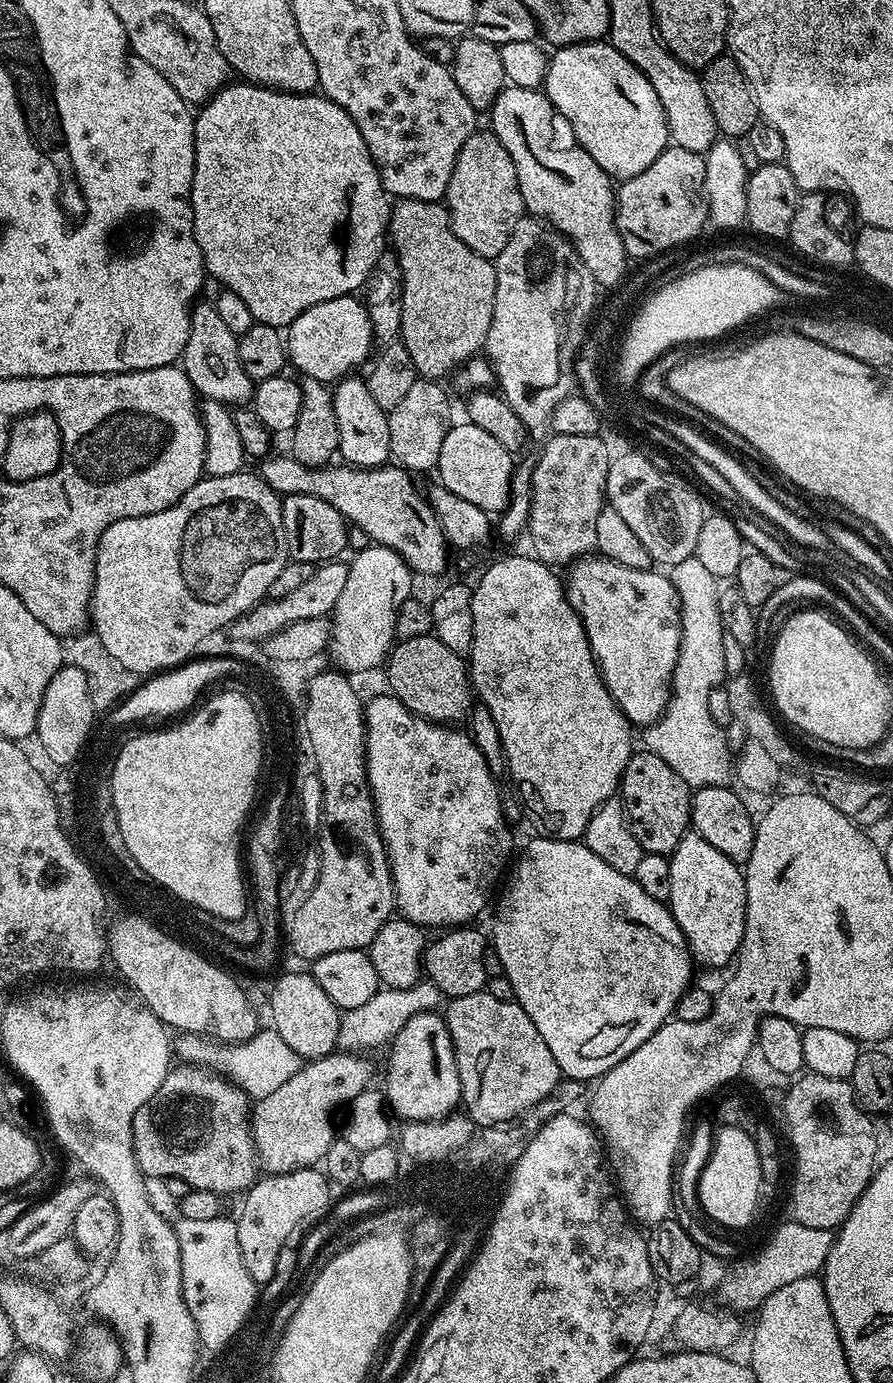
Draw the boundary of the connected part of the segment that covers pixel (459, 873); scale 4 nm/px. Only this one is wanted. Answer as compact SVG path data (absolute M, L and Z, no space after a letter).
M391 694L376 696L364 704L364 761L368 771L368 791L372 793L380 837L388 851L396 895L395 911L425 930L451 930L471 925L475 921L472 919L487 906L488 899L489 904L493 899L492 887L501 883L509 867L508 855L512 852L512 832L504 817L500 792L492 781L495 780L494 774L486 766L486 758L482 758L478 746L474 746L471 735L456 728L459 727L415 716L397 696Z

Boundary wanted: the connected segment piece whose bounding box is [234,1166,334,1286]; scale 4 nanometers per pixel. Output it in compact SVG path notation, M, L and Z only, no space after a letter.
M313 1166L277 1176L261 1175L243 1193L240 1213L234 1216L238 1230L238 1250L242 1250L242 1262L256 1285L263 1286L274 1278L281 1247L285 1245L293 1227L310 1214L327 1213L327 1208L330 1208L334 1200L328 1187L330 1181L327 1175L319 1167Z

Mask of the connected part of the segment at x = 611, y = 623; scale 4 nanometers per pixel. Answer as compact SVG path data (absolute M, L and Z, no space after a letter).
M599 554L581 558L567 569L566 591L570 606L578 614L586 630L600 676L610 690L614 702L624 712L624 717L633 726L647 726L655 722L666 710L672 672L676 669L680 653L680 602L675 586L660 570L630 570L613 560L606 560Z

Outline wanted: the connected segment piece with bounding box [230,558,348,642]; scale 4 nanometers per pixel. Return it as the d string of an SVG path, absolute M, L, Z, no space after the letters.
M337 558L327 564L318 564L314 574L310 574L307 582L302 582L302 586L298 586L290 594L286 594L286 598L265 599L249 612L232 621L230 633L232 632L232 636L236 640L265 642L275 632L290 626L291 623L319 616L327 617L331 613L332 607L338 602L338 597L342 595L342 590L346 587L347 577L348 564L343 559Z

